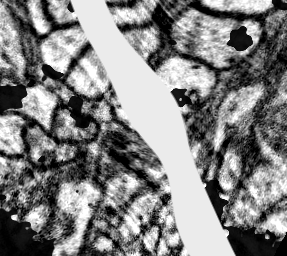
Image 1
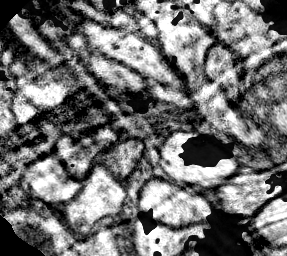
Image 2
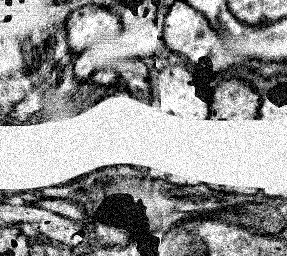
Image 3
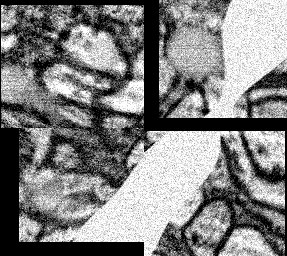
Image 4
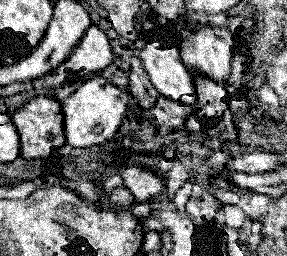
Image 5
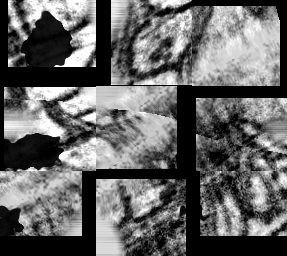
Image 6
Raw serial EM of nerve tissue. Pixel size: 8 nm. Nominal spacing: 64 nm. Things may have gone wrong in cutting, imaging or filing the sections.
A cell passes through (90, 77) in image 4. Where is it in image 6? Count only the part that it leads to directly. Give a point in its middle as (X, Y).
(148, 192)

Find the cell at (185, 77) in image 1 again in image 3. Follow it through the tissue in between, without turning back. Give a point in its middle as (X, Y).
(179, 100)

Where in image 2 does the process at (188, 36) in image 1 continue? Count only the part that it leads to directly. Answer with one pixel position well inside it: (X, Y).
(247, 195)

